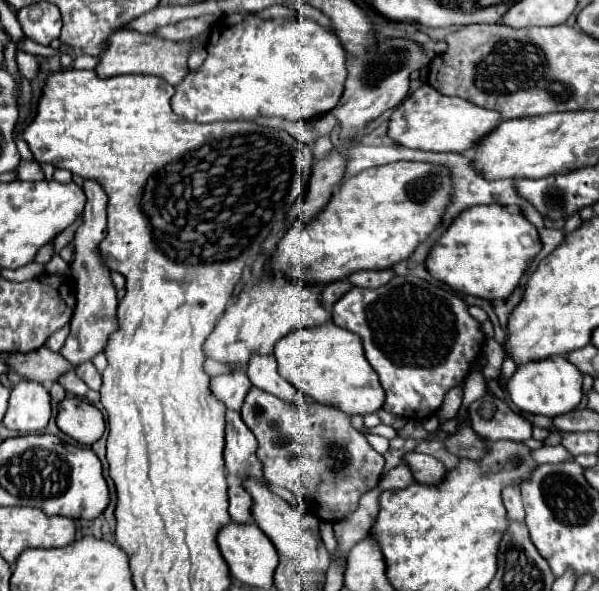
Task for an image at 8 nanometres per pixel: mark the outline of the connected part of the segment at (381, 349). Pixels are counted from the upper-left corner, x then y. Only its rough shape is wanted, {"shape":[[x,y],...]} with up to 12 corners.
{"shape":[[419,277],[351,289],[383,411],[425,419],[473,367],[467,303]]}

